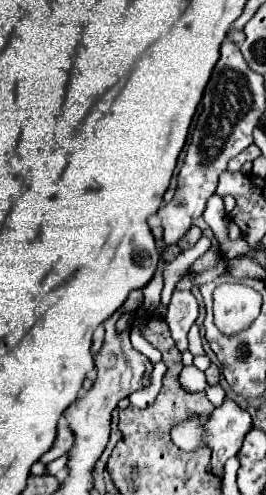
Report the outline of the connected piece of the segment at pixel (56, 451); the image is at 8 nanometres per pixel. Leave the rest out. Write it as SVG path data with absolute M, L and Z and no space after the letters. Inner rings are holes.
M61 418L59 424L57 424L57 438L55 438L51 450L47 450L39 460L41 460L43 464L49 464L51 460L67 454L67 450L69 450L71 446L73 446L73 434L71 434L71 430L67 428L65 418Z

